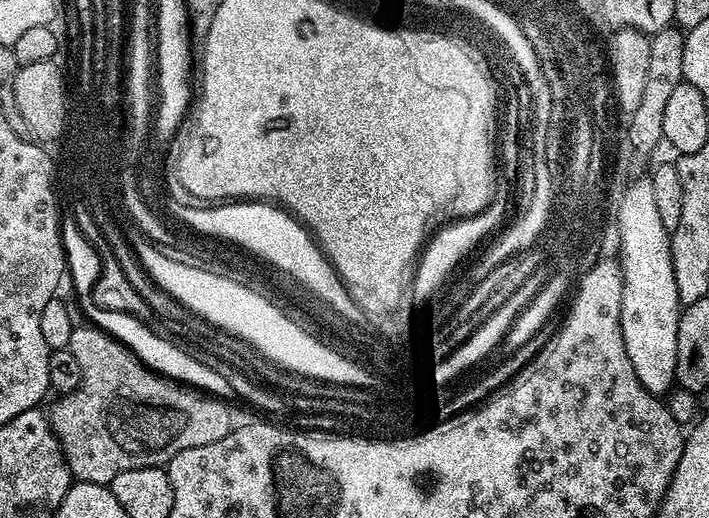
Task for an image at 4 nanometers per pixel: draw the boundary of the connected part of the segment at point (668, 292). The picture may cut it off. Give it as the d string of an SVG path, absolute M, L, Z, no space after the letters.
M651 175L640 176L623 189L622 248L619 266L624 274L620 329L630 366L638 374L638 382L651 396L663 397L676 384L678 366L678 322L682 305L678 298L678 282L674 282L672 238L670 229L662 226L658 206L654 202Z

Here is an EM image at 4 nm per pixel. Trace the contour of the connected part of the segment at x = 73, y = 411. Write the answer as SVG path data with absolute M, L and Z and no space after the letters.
M95 326L73 327L68 349L78 358L82 369L82 382L78 390L60 396L52 412L47 413L52 432L58 438L68 471L77 481L86 484L111 485L122 470L142 470L167 465L182 450L194 446L210 446L218 438L226 438L234 427L229 405L218 396L210 396L189 385L155 372L134 355L126 345Z

